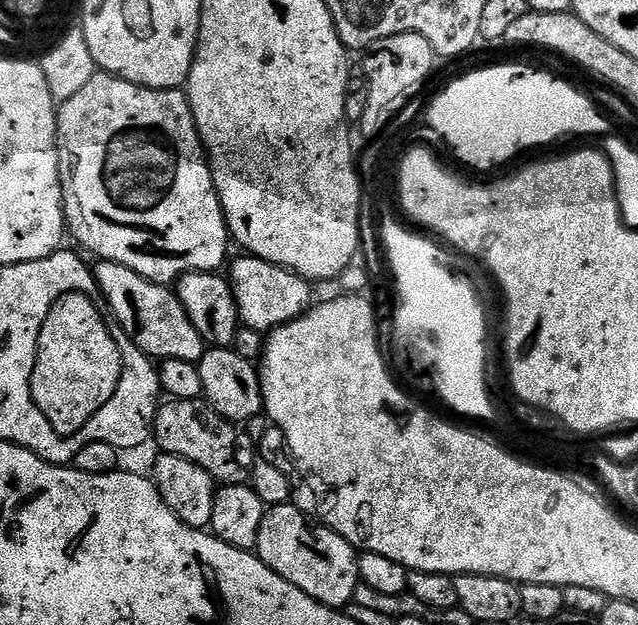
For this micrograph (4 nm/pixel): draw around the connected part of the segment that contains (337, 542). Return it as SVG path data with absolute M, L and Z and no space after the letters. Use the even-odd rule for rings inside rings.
M294 504L272 506L264 513L255 550L277 576L289 580L289 584L297 584L301 592L326 606L346 607L355 589L360 589L359 554L355 547L328 526L316 524Z

